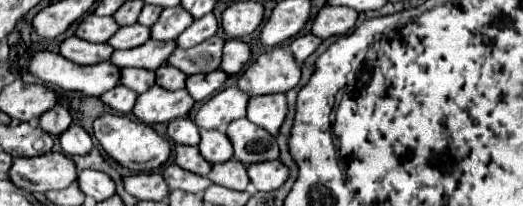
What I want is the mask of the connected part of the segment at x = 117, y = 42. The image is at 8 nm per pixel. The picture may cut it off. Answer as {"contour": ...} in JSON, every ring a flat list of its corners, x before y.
{"contour":[[130,25,130,27,120,27,112,37,110,43,114,49,134,49,144,45,150,39,150,27,144,25]]}

